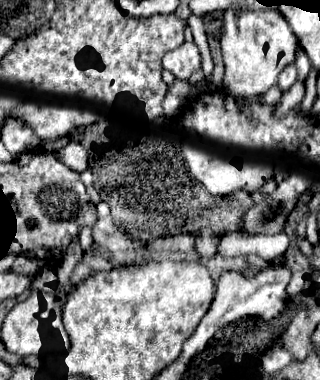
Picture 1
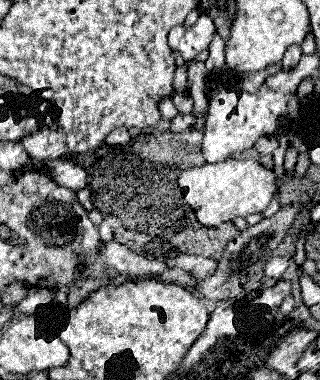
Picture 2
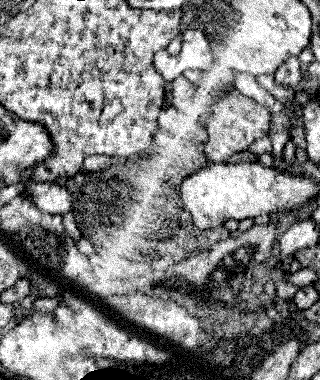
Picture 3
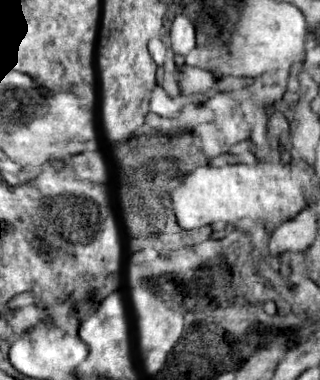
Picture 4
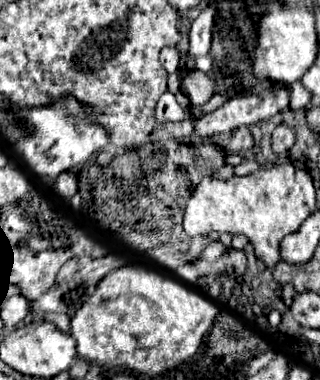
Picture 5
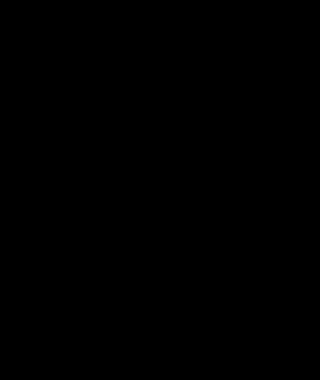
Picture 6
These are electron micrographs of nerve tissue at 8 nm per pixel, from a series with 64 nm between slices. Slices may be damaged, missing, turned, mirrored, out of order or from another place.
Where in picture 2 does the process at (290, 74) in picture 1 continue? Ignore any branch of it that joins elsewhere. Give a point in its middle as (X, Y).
(291, 60)

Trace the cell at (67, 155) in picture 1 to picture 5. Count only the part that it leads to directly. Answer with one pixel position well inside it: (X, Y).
(66, 184)

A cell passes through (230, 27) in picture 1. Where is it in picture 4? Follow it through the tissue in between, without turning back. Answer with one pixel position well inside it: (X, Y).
(273, 34)

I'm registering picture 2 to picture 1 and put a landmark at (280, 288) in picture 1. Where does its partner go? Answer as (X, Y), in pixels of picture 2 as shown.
(276, 306)

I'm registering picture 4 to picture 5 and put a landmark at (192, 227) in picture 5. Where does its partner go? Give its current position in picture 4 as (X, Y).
(184, 220)

